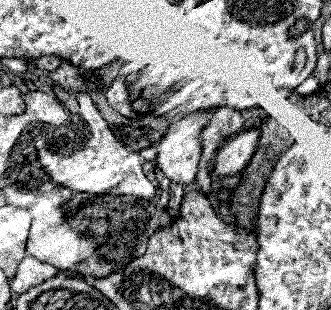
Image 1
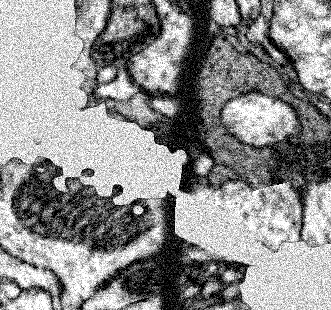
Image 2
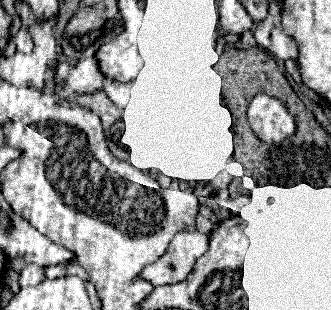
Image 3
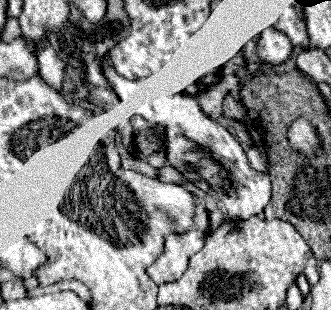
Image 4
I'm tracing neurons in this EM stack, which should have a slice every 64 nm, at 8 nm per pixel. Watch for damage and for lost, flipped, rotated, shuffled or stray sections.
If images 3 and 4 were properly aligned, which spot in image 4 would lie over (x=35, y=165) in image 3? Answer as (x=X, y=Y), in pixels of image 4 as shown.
(x=2, y=143)

